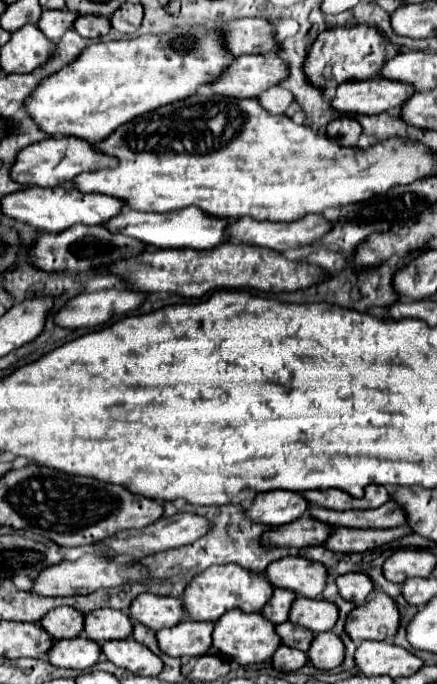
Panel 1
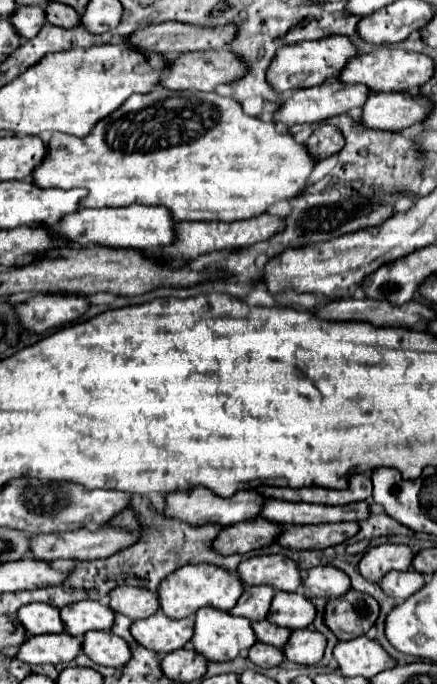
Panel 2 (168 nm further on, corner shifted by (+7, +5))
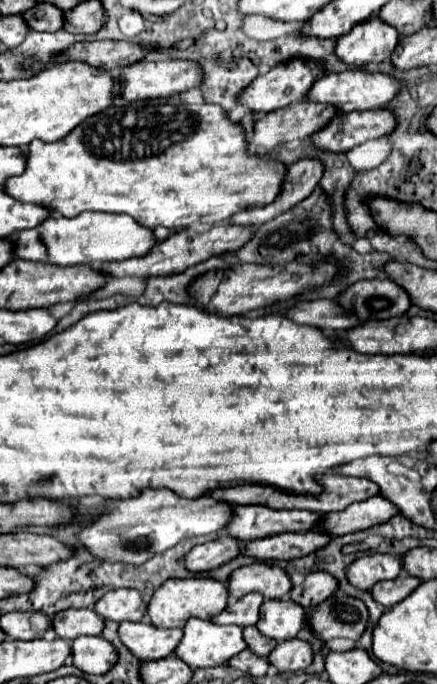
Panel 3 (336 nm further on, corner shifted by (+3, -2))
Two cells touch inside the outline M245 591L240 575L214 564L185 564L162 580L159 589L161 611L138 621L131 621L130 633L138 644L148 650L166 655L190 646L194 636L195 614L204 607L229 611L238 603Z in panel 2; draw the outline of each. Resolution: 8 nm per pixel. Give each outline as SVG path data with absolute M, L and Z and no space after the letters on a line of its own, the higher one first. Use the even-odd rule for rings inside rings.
M185 564L162 580L159 589L161 611L174 619L195 617L200 608L214 607L229 611L245 591L240 575L214 564Z
M158 611L142 620L131 621L129 630L138 644L161 656L190 646L194 626L195 617L174 619Z

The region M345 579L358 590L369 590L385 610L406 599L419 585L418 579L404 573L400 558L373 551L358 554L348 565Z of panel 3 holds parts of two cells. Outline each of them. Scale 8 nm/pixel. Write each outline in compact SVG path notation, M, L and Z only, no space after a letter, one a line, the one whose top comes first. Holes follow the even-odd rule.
M372 551L358 554L348 565L345 579L358 590L369 590L378 581L397 579L403 573L400 558Z
M403 573L397 579L378 581L369 589L369 592L371 598L387 610L391 609L394 604L406 599L418 585L418 579L410 574Z

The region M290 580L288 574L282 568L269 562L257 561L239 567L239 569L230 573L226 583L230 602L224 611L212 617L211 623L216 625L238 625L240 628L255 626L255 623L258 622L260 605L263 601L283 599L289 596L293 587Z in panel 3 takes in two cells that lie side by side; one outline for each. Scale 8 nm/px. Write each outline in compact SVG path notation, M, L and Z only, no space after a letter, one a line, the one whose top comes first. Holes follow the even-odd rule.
M257 561L230 573L226 583L229 600L241 599L252 592L263 595L265 600L287 598L293 587L290 580L282 568Z
M252 592L241 599L230 601L226 609L215 615L211 623L216 625L238 625L243 628L255 626L258 622L260 605L265 599L263 595Z

